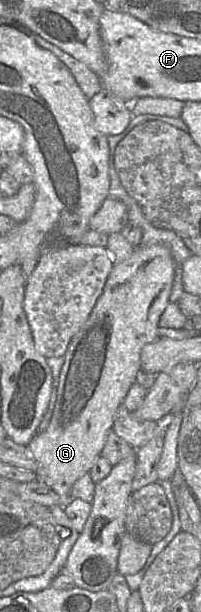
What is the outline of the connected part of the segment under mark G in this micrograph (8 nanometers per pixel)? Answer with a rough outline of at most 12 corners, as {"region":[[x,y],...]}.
{"region":[[174,260],[113,264],[27,445],[60,496],[101,455],[158,339]]}

